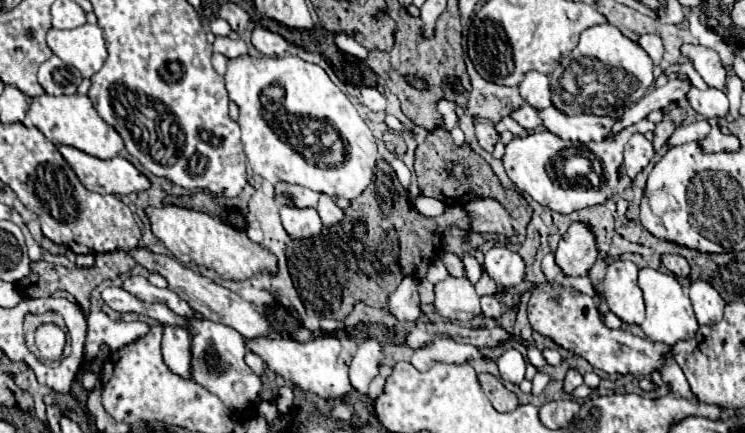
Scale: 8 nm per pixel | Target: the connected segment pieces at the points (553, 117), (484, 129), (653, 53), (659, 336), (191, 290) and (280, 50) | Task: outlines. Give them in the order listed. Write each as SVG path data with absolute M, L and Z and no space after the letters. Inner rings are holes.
M553 104L545 110L539 110L539 118L543 120L543 126L559 136L561 140L571 140L571 142L589 142L589 140L605 140L609 136L609 124L613 124L613 118L601 118L595 114L575 114L569 116L555 108Z
M477 124L477 126L475 126L475 132L477 132L479 144L481 144L487 152L493 152L493 146L495 146L497 136L499 136L499 134L495 132L495 128L489 126L489 124Z
M645 34L645 36L641 36L641 46L647 48L647 54L651 56L651 60L653 60L655 64L661 62L661 56L663 56L663 44L661 44L661 38L651 36L651 34Z
M641 268L639 270L639 288L643 290L643 298L645 298L645 306L647 306L647 316L645 316L645 322L641 324L641 328L649 340L673 346L677 340L689 340L695 336L695 332L699 330L699 324L693 314L691 300L683 292L679 280L673 274L653 270L653 268Z
M133 248L127 252L131 258L135 258L137 264L145 266L149 272L159 272L167 282L169 282L169 288L173 292L177 292L183 300L189 302L189 306L203 314L205 318L209 320L217 320L225 326L231 326L235 328L243 338L249 338L249 336L263 336L267 334L267 328L269 328L269 322L263 314L259 314L247 300L243 300L239 294L215 284L213 280L201 276L199 272L193 272L191 268L185 268L183 264L179 264L175 258L169 258L169 256L163 256L163 254L155 254L155 252L149 252L147 248Z
M263 26L253 28L251 44L265 56L281 56L287 52L287 46L289 46L289 42L285 38L281 38L279 34L275 34Z

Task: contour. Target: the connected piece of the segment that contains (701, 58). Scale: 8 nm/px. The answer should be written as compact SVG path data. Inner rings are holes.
M685 44L681 48L681 52L685 56L689 56L689 60L693 62L695 70L701 74L701 78L705 80L705 84L709 88L717 88L717 90L723 90L725 88L725 82L727 82L727 70L725 66L721 64L719 56L705 48L705 46L691 46L691 44Z

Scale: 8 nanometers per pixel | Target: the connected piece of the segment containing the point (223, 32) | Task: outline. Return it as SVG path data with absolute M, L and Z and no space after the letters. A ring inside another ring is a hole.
M213 18L211 22L209 22L209 28L211 28L211 32L215 34L215 36L229 36L233 30L231 30L231 26L223 20L223 18Z

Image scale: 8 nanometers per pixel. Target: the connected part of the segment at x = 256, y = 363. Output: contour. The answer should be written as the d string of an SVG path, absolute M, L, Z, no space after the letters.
M247 352L247 354L245 354L245 364L247 364L257 376L263 376L263 374L265 374L265 364L263 364L263 360L261 360L257 354Z

